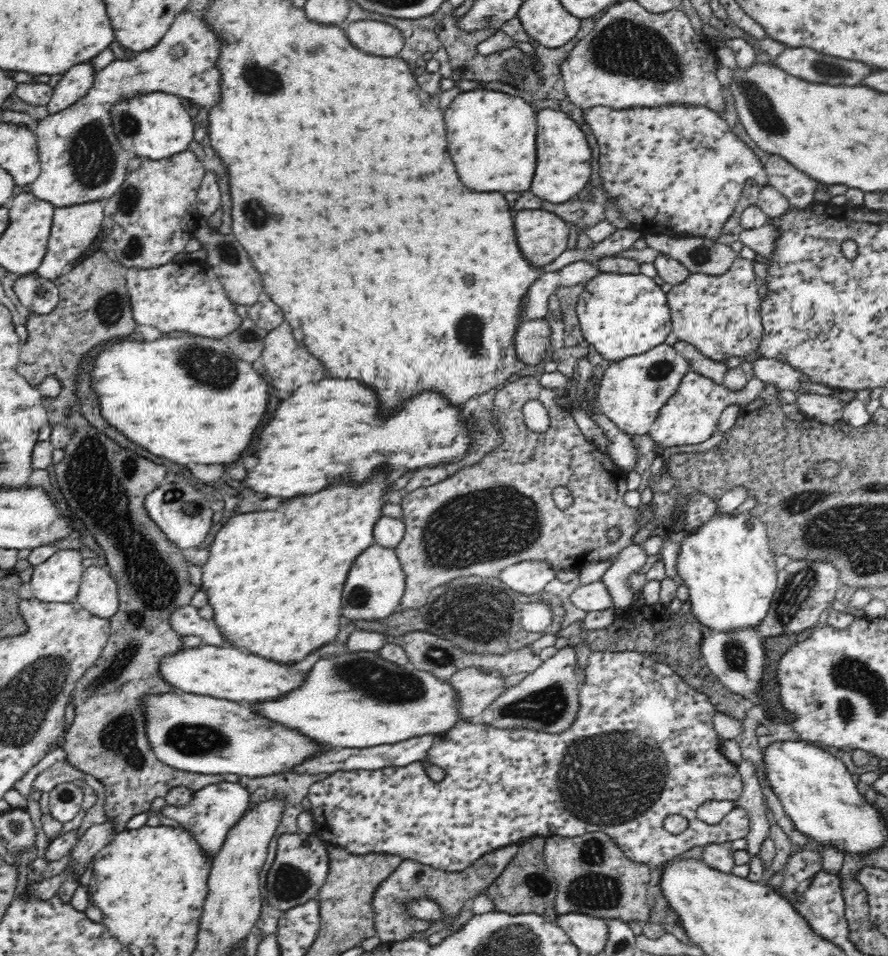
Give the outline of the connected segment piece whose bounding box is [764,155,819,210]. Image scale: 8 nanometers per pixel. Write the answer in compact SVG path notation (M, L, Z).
M771 155L764 168L770 186L788 198L793 210L804 210L816 202L815 194L819 186L817 180L810 178L784 157Z

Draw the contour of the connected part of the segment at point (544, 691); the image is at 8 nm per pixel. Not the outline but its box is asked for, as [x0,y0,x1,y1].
[483,646,580,734]

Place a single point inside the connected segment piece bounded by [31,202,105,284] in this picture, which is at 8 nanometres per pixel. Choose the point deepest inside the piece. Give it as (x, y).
(74, 229)

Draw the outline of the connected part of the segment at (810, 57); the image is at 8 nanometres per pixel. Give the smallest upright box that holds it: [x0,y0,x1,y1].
[772,47,868,86]

